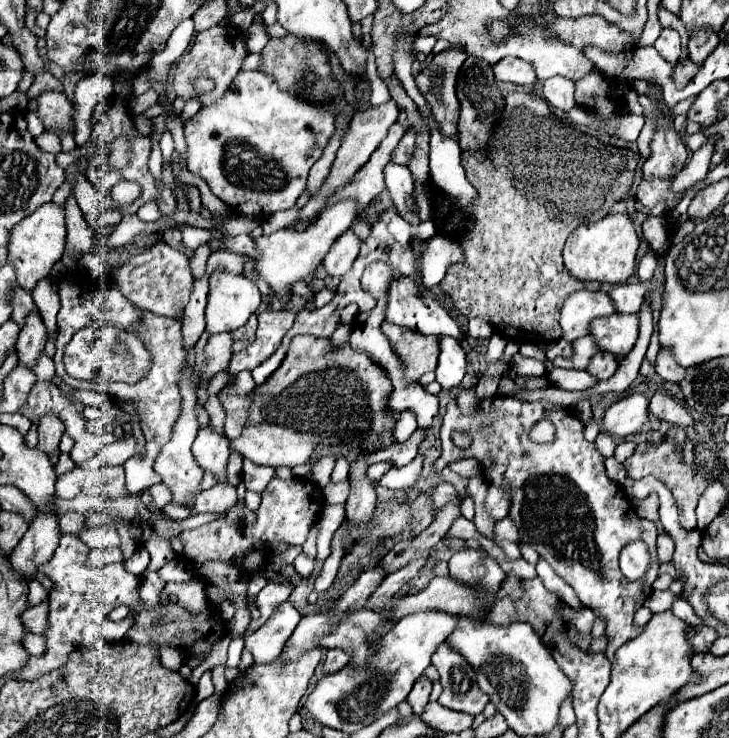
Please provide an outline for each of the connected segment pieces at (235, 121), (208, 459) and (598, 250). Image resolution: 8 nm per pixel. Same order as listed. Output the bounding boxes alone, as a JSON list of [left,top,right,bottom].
[[184,70,334,218],[192,426,230,482],[564,214,640,284]]

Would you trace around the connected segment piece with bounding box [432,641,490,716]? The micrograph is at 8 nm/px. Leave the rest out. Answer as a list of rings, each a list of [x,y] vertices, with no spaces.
[[[448,642],[438,646],[432,654],[432,664],[440,674],[442,694],[438,702],[450,710],[468,712],[472,716],[480,714],[490,700],[478,686],[476,686],[476,672],[468,666],[468,660],[448,646]]]

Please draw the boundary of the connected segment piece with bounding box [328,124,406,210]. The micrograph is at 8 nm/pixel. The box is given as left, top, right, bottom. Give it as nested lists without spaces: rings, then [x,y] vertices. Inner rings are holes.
[[[392,124],[386,140],[382,140],[382,144],[376,148],[376,152],[370,156],[370,160],[362,166],[362,170],[356,172],[352,182],[348,182],[348,186],[344,186],[344,190],[340,190],[338,194],[334,194],[328,200],[328,206],[338,200],[344,200],[344,198],[356,198],[360,204],[360,210],[364,210],[384,190],[384,172],[382,170],[390,162],[392,152],[396,150],[404,132],[406,130],[402,124]]]

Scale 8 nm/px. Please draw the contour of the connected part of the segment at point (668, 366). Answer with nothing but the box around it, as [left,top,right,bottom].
[656,346,684,382]

